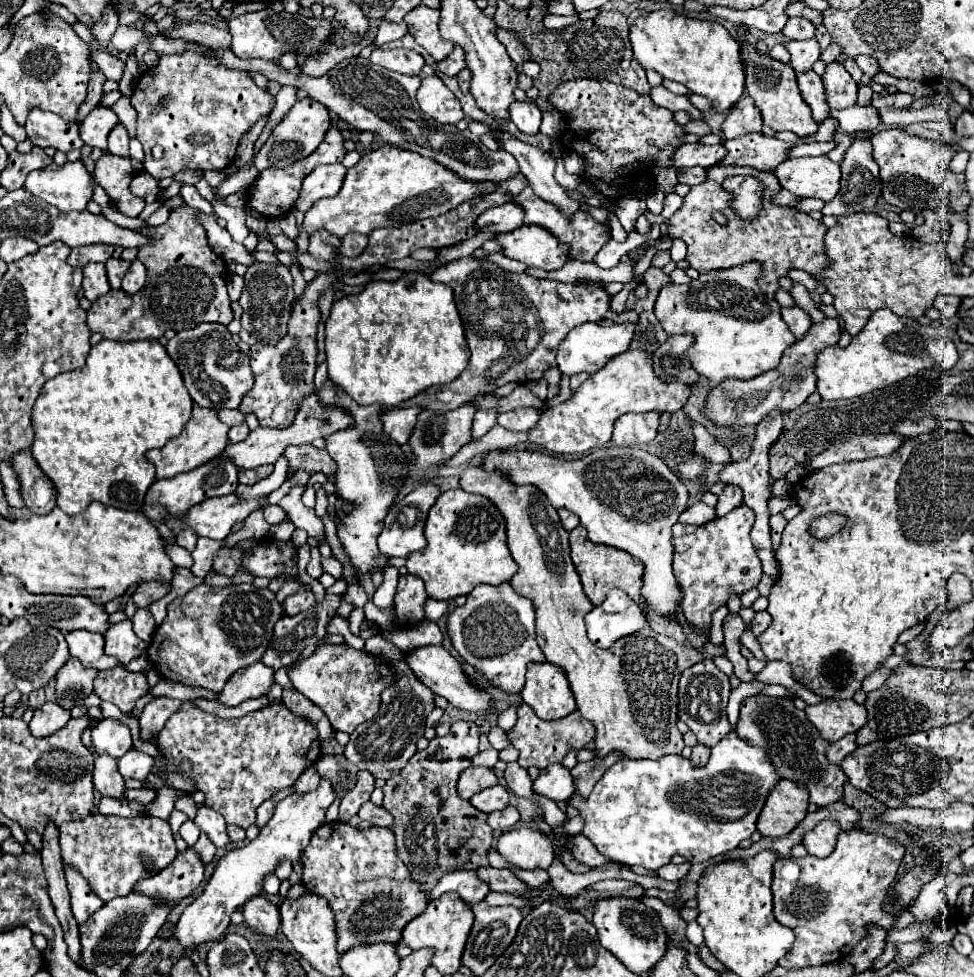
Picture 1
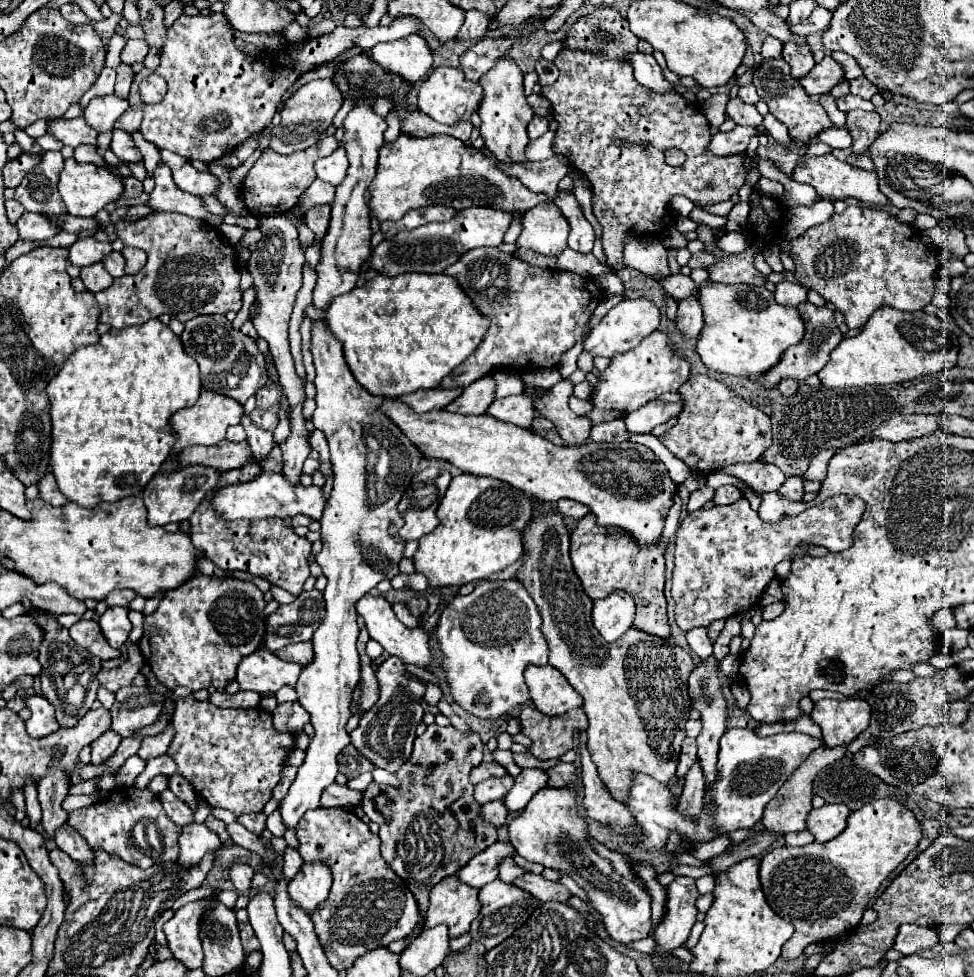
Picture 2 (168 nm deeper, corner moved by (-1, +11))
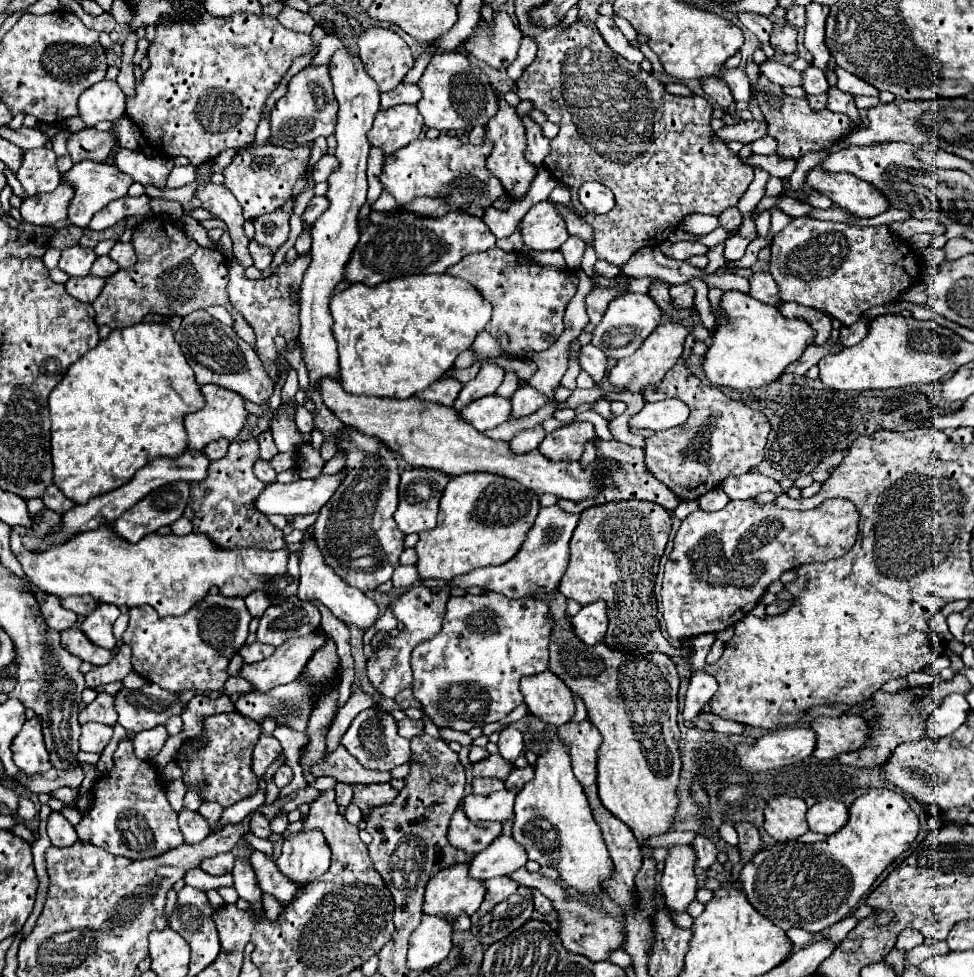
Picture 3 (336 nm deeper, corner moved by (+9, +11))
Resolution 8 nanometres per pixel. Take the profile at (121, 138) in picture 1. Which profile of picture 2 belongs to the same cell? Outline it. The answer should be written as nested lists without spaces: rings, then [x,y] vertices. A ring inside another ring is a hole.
[[[113,130],[113,142],[111,142],[111,150],[113,154],[125,162],[125,164],[135,164],[135,162],[143,162],[141,152],[137,150],[133,138],[123,132],[123,130]]]

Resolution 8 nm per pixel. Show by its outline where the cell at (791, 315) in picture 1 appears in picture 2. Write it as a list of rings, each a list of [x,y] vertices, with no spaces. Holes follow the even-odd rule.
[[[787,280],[775,284],[773,296],[783,306],[797,306],[801,302],[807,302],[807,290],[801,284],[793,284]]]

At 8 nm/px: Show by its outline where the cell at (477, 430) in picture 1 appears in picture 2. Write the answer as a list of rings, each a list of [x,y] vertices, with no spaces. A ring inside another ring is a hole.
[[[499,370],[493,374],[493,378],[497,382],[495,398],[505,398],[505,396],[519,395],[524,392],[524,383],[513,370]]]

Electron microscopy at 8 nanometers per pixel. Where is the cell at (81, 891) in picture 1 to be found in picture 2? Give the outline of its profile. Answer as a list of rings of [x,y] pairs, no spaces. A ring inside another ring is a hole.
[[[63,824],[61,828],[57,828],[55,842],[57,842],[59,850],[67,852],[75,862],[85,866],[85,876],[87,878],[93,876],[93,852],[91,852],[87,840],[77,830],[73,830],[73,826]]]

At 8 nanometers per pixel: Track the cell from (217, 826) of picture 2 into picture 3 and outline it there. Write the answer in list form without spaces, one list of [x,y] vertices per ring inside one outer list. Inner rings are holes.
[[[201,804],[199,814],[205,816],[205,820],[207,820],[211,832],[217,832],[217,830],[221,828],[221,826],[219,826],[219,818],[221,818],[223,810],[219,808],[219,804]]]

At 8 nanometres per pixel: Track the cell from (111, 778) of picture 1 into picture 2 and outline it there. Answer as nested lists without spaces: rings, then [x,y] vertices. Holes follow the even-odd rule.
[[[107,730],[103,736],[99,736],[93,744],[91,744],[91,762],[93,764],[101,764],[103,760],[107,760],[119,746],[121,736],[117,736],[117,732]]]

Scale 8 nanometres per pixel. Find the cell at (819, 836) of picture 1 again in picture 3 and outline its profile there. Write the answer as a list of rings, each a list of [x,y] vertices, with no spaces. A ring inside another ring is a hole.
[[[821,800],[807,810],[809,830],[825,836],[843,828],[847,818],[847,806],[839,804],[837,800]]]

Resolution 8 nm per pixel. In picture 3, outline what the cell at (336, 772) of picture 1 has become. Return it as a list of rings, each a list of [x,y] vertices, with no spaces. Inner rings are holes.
[[[343,746],[333,750],[323,758],[323,762],[313,766],[315,776],[333,776],[339,782],[347,784],[373,784],[373,782],[389,782],[389,771],[365,770]]]

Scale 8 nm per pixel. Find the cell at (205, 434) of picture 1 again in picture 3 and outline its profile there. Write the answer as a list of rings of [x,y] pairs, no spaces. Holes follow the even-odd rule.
[[[203,386],[201,394],[205,398],[205,406],[193,414],[187,414],[183,420],[187,438],[189,438],[189,448],[191,450],[203,450],[209,442],[219,440],[219,438],[227,438],[227,440],[235,440],[239,436],[239,432],[243,430],[243,416],[247,416],[247,410],[243,406],[243,398],[227,388],[219,388],[219,386]]]

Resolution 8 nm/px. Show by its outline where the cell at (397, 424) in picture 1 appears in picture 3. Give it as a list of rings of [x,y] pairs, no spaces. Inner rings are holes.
[[[441,378],[435,384],[431,384],[431,388],[423,390],[421,394],[417,394],[417,398],[425,400],[425,402],[435,402],[435,404],[443,404],[443,406],[453,406],[459,390],[463,388],[463,384],[455,378]]]

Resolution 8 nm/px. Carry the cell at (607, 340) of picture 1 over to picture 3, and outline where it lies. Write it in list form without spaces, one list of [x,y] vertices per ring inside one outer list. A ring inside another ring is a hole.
[[[629,292],[621,294],[613,302],[609,302],[603,320],[593,330],[591,344],[603,346],[609,358],[615,358],[615,360],[625,358],[633,354],[641,346],[641,342],[659,326],[659,316],[661,316],[661,310],[649,294],[629,294]]]

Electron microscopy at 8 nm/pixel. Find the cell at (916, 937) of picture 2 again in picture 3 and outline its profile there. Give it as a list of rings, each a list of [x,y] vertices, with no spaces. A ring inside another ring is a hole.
[[[903,930],[903,932],[899,934],[899,938],[897,938],[895,948],[897,948],[897,950],[911,950],[911,948],[923,944],[923,942],[925,942],[925,936],[923,936],[921,932],[915,932],[915,930]]]

